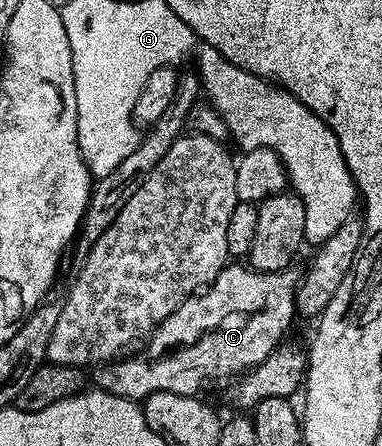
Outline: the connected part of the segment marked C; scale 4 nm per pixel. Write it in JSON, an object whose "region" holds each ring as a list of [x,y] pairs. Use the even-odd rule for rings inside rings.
{"region":[[[229,263],[209,286],[189,297],[174,313],[167,315],[163,323],[149,334],[142,357],[114,359],[96,370],[96,388],[114,393],[116,397],[128,397],[131,401],[144,402],[153,392],[169,391],[177,395],[197,397],[204,385],[221,381],[224,377],[236,378],[255,368],[271,351],[282,344],[297,313],[297,286],[299,277],[293,271],[264,273],[245,263]]]}

